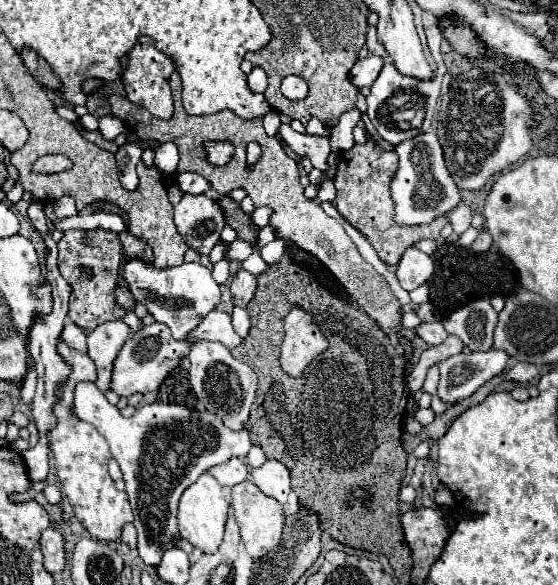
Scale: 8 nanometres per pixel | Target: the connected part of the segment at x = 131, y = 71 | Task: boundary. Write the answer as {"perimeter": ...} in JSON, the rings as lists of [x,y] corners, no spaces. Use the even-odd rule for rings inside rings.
{"perimeter":[[[140,37],[138,43],[134,45],[134,49],[128,53],[128,61],[126,61],[126,67],[122,73],[122,79],[124,79],[122,83],[124,83],[128,99],[136,105],[146,107],[158,119],[170,119],[172,117],[172,95],[170,95],[168,79],[174,69],[176,67],[172,63],[172,59],[166,57],[164,53],[160,53],[150,37]]]}

